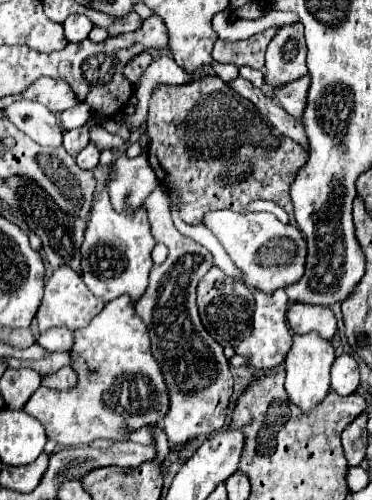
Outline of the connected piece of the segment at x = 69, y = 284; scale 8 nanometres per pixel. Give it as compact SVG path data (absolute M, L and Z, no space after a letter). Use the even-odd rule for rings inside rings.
M70 267L54 269L52 277L46 281L44 299L42 299L40 309L36 313L38 329L40 329L40 333L46 333L52 327L82 329L92 321L94 315L98 315L102 311L102 307L104 307L104 303L90 293L90 289L86 287L86 283L82 281L82 277L78 273L74 273Z

